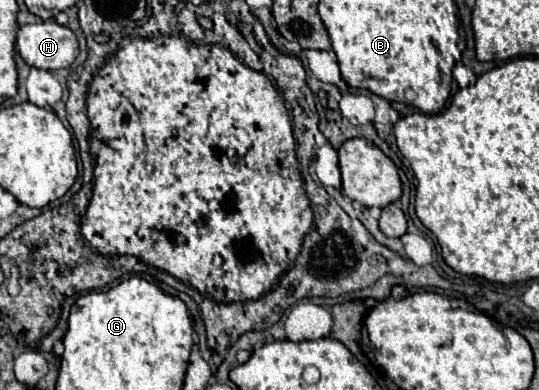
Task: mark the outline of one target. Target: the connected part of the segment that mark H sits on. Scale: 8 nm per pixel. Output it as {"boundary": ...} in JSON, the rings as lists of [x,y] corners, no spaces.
{"boundary":[[[55,20],[21,26],[17,32],[17,50],[29,66],[45,70],[67,68],[79,54],[75,34]]]}

